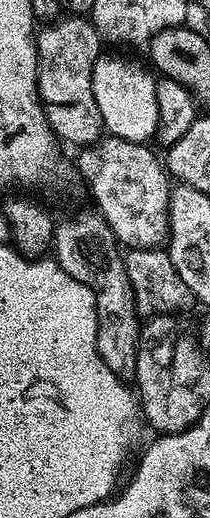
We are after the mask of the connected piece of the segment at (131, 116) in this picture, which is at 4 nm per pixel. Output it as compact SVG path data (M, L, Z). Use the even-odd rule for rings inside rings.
M102 53L92 72L95 102L98 103L105 130L127 141L149 142L159 127L157 80L155 74L138 61L120 55ZM150 71L150 72L149 72ZM154 76L154 77L153 77Z

